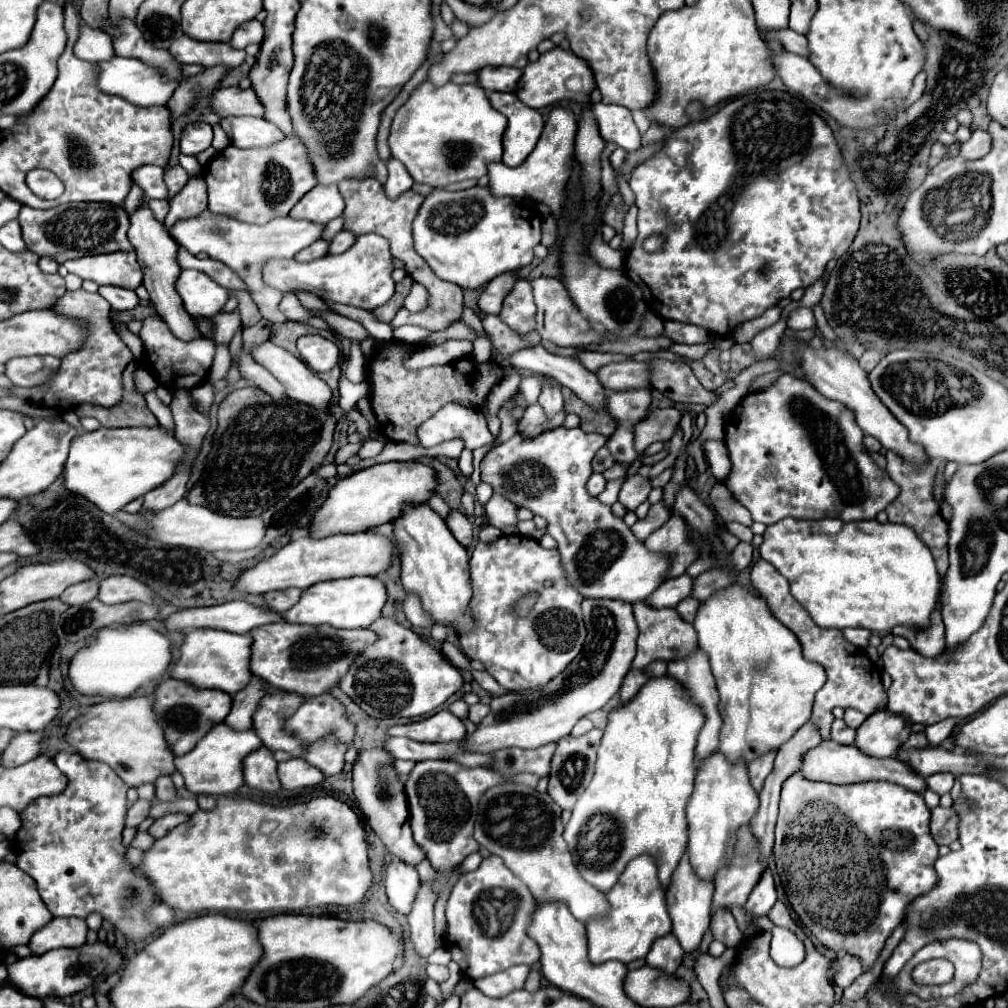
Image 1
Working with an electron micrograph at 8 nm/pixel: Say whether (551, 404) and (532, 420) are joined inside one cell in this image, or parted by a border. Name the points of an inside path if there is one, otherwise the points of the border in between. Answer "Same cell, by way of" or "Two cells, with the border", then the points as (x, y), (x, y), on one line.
Two cells, with the border (538, 404), (543, 408), (546, 418), (549, 419), (552, 419), (552, 416), (564, 410)

